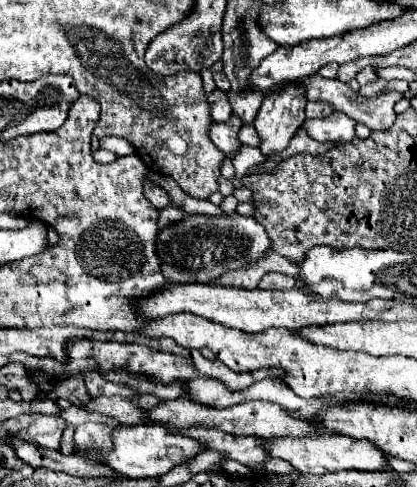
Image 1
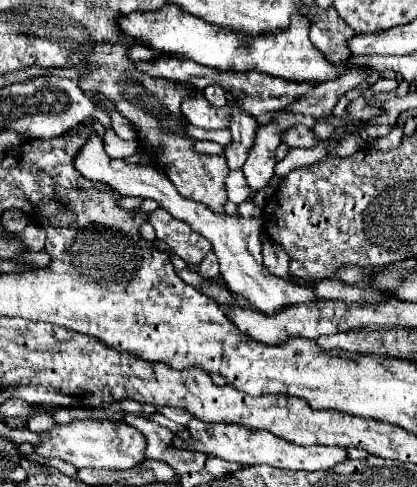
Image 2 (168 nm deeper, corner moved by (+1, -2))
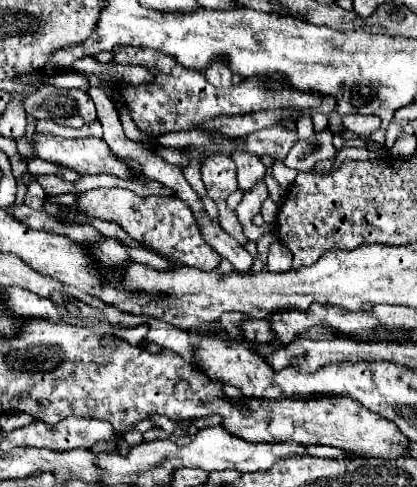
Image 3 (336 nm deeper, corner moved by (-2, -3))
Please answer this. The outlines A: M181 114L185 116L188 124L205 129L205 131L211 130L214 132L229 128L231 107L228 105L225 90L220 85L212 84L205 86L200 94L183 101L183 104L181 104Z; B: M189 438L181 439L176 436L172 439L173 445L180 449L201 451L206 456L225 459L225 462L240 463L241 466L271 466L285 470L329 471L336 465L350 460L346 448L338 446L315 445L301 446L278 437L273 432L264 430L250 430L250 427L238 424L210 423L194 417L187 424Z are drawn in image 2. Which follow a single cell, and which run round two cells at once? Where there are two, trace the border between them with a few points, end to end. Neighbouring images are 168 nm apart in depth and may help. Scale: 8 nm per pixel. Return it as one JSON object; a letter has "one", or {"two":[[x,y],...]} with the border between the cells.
{"A":{"two":[[201,93],[212,106],[220,107],[225,104],[227,105]]},"B":"one"}

